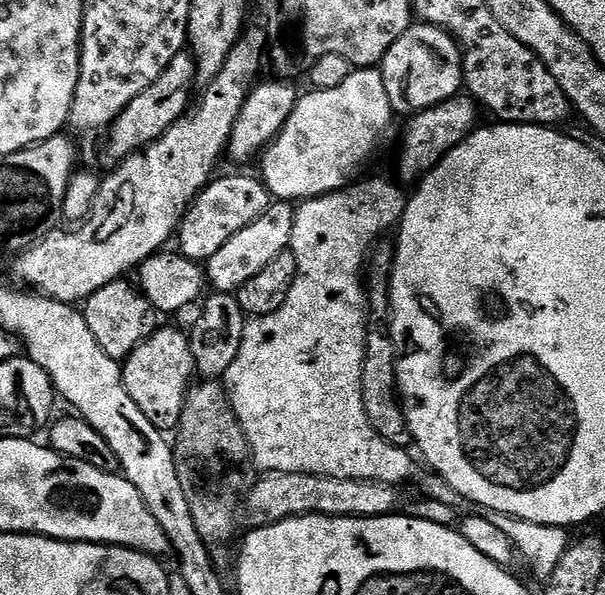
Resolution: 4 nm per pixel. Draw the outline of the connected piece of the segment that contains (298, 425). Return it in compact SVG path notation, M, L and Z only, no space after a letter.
M363 180L353 183L350 190L331 192L325 196L306 199L296 208L290 245L290 250L296 259L294 286L290 286L290 295L286 298L286 302L282 302L282 306L278 310L274 310L274 314L258 316L245 323L238 358L234 358L230 370L222 377L222 383L228 389L228 397L234 406L234 414L248 439L248 445L252 451L252 463L261 473L318 474L330 478L373 480L374 482L397 486L404 486L404 483L412 476L413 453L403 448L395 448L385 442L374 430L374 426L370 426L370 418L366 418L366 406L362 402L362 366L364 365L364 342L366 339L366 327L364 328L366 288L362 283L362 273L365 271L366 261L374 245L383 237L380 235L383 234L384 228L395 229L399 225L400 219L404 217L406 192L399 188L399 186L401 187L399 183L396 185L391 184L388 180Z

